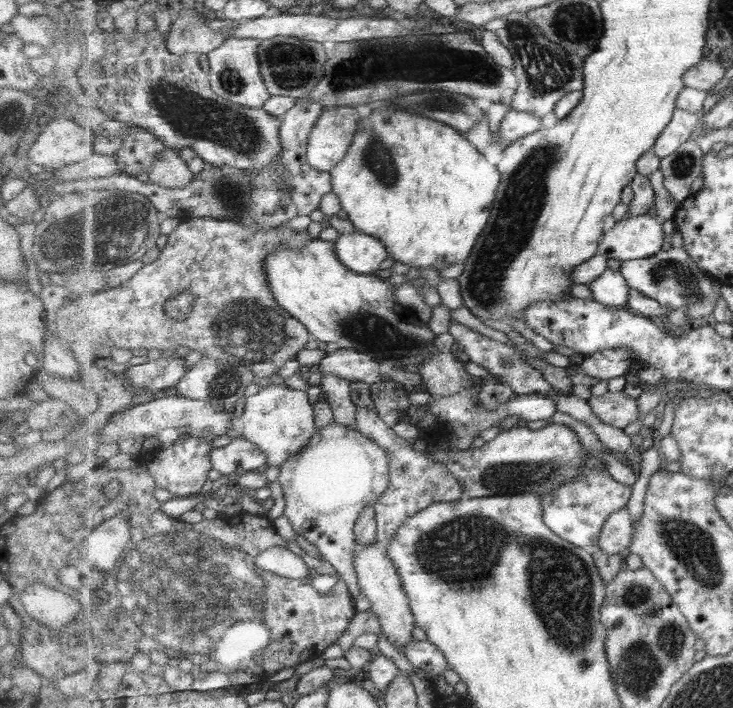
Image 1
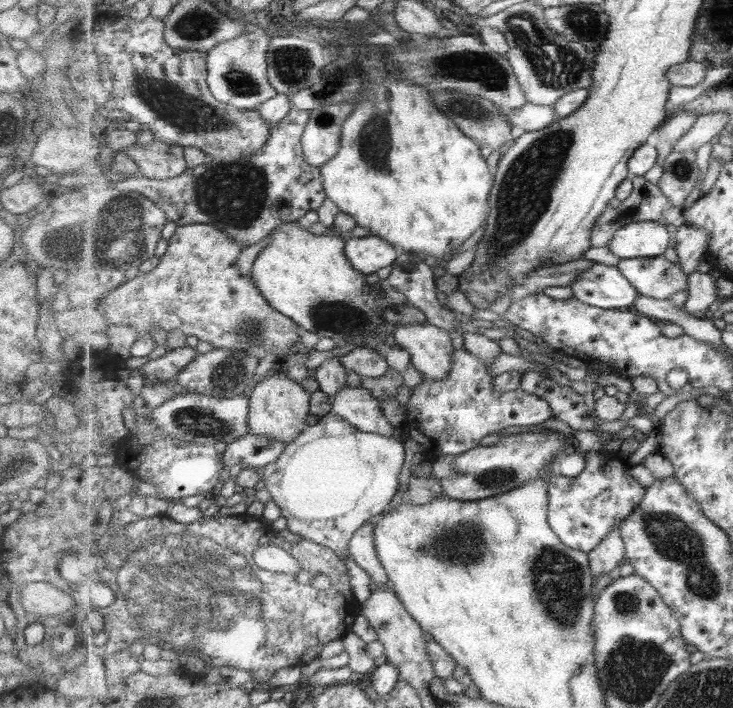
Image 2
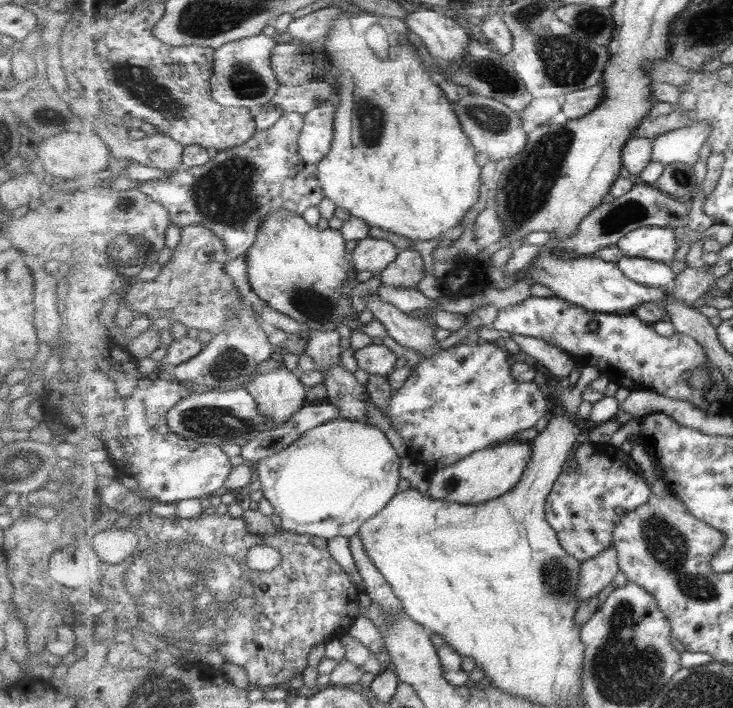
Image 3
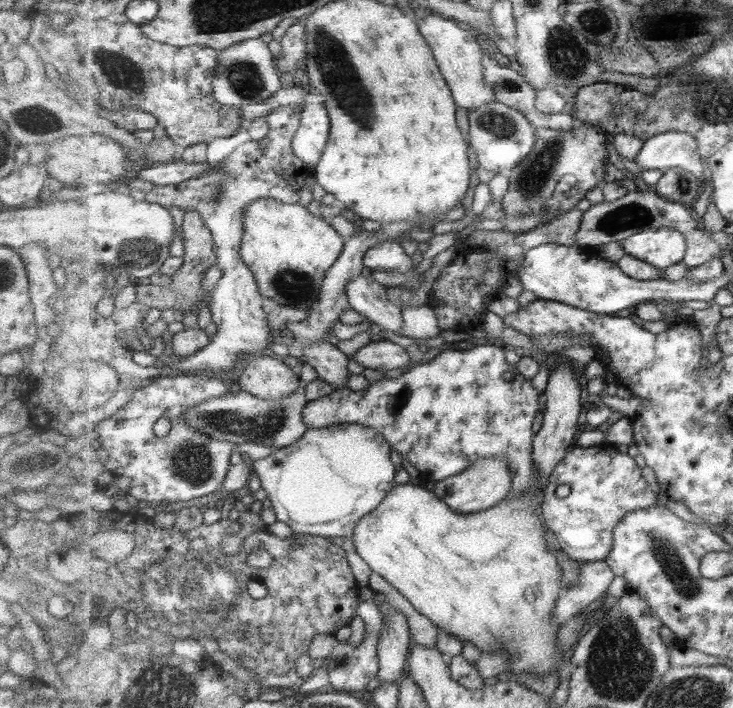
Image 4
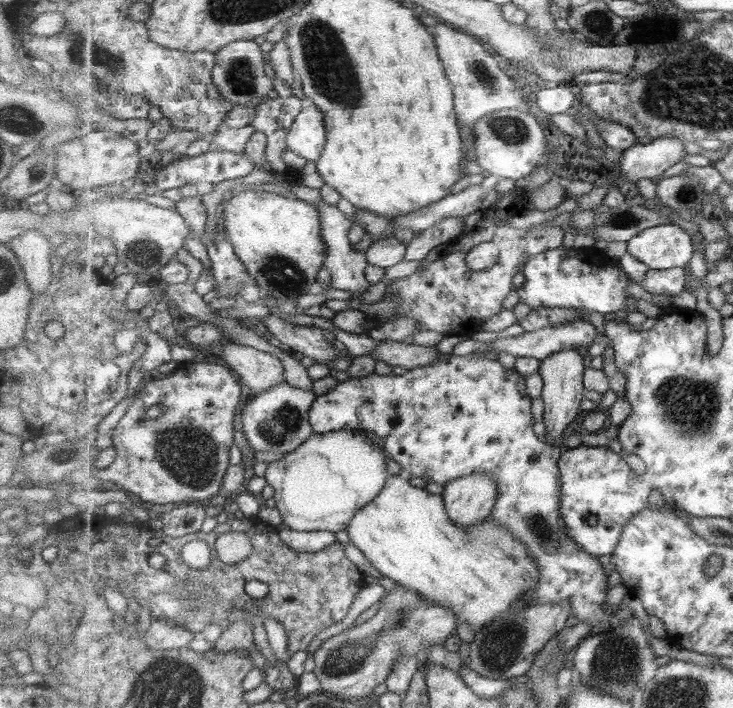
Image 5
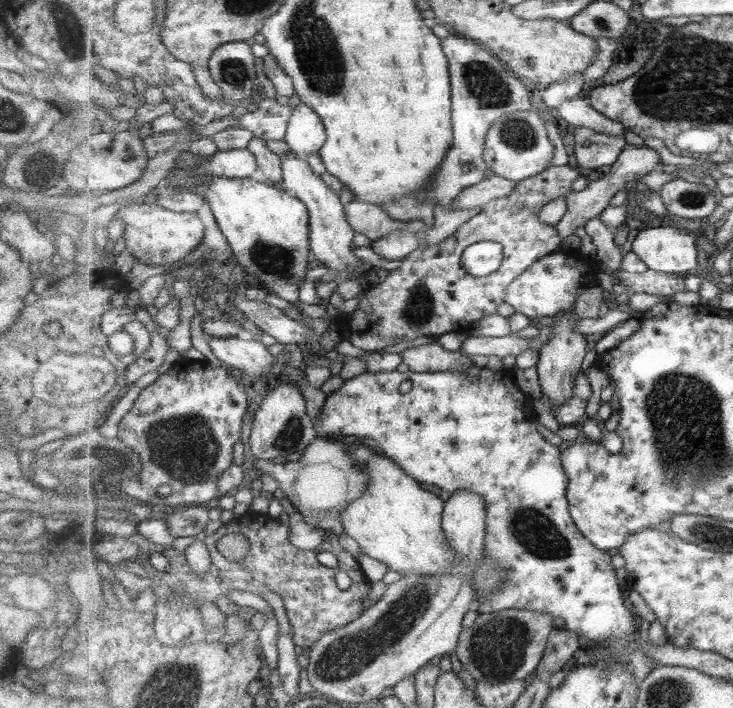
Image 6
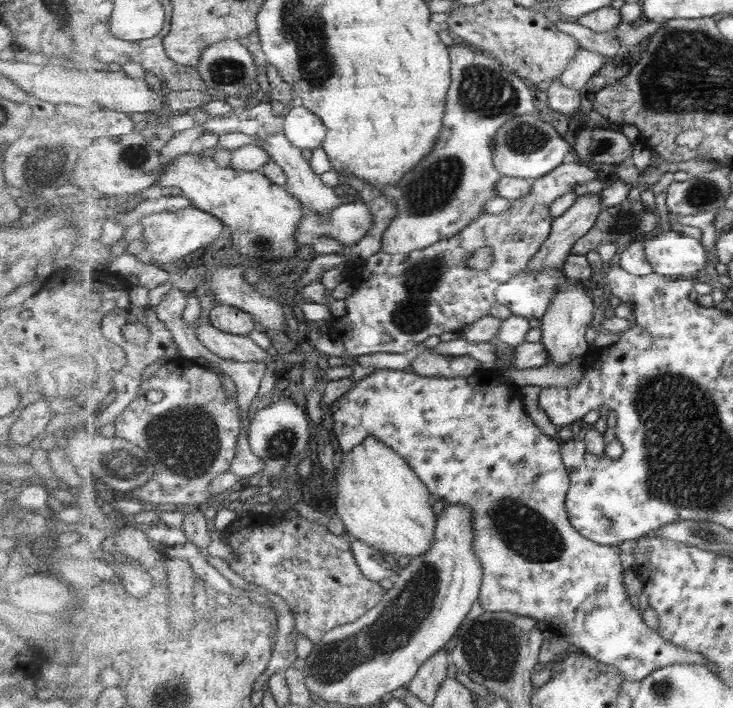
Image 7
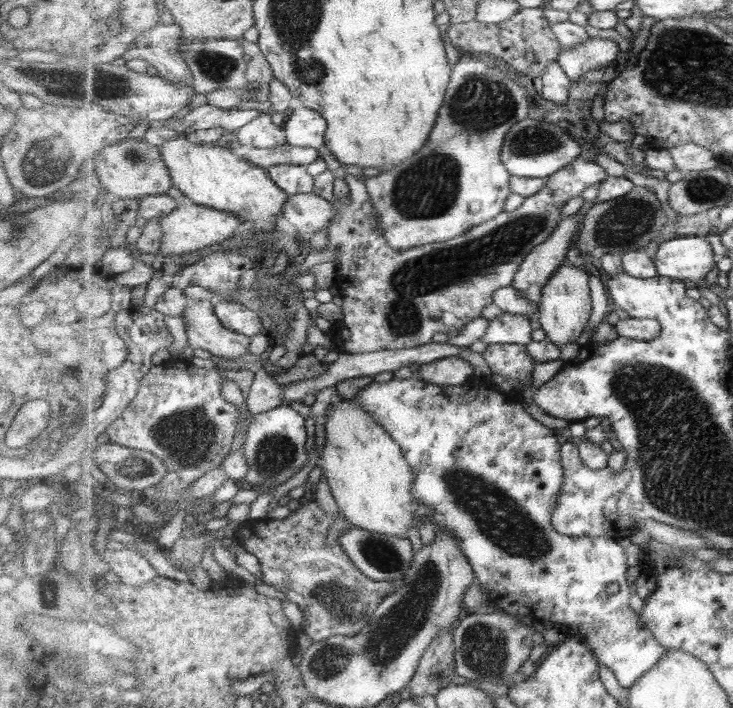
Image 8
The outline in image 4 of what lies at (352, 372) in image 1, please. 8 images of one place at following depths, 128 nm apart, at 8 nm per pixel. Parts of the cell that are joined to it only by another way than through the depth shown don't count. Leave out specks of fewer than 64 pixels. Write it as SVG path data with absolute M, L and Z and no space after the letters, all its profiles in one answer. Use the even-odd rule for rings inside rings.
M388 339L369 342L361 347L354 355L353 359L364 368L386 371L393 368L401 368L409 364L409 360L415 355L416 349L403 348Z

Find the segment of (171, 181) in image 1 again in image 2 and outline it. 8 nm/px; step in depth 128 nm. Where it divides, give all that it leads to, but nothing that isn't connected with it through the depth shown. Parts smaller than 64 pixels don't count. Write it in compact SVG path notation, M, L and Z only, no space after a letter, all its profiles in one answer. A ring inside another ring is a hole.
M155 138L149 145L134 143L121 152L137 163L144 177L164 180L177 178L188 169L184 151L183 146L167 144Z

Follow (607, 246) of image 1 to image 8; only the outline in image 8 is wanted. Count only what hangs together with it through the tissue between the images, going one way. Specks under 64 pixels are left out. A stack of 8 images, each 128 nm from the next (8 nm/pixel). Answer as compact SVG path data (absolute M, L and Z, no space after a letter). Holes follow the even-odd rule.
M683 236L659 244L654 261L659 276L701 284L715 264L713 246L703 237Z

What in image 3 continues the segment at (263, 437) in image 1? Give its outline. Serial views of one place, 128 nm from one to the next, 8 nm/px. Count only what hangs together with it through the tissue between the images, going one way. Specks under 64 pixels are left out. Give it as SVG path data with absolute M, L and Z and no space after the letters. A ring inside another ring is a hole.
M285 366L272 369L246 384L259 402L260 413L286 423L308 402L308 388L295 371Z

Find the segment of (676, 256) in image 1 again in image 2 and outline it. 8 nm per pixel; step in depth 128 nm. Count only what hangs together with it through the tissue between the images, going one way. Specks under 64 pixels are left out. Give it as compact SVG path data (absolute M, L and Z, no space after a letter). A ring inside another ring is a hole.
M663 255L620 259L618 269L639 291L639 295L665 301L689 289L689 274L680 262L671 262Z

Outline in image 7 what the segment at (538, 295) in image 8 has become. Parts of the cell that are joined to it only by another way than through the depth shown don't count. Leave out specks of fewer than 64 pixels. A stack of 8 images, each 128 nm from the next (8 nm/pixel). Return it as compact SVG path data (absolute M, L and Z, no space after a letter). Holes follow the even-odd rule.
M601 193L578 196L566 212L552 220L552 234L541 246L527 271L561 268L567 256L572 254L573 245L595 227L599 214L605 208Z

